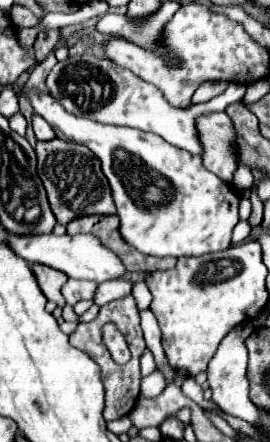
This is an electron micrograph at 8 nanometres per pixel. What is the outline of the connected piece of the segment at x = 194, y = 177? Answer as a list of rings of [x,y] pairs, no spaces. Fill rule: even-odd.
[[[31,89],[27,91],[27,99],[31,101],[31,107],[35,109],[35,113],[45,117],[45,121],[53,127],[59,139],[75,141],[85,147],[91,147],[91,151],[99,157],[103,165],[103,173],[109,179],[113,201],[117,205],[117,215],[121,219],[121,237],[131,247],[135,247],[145,255],[155,255],[155,257],[167,257],[167,255],[183,257],[183,255],[205,255],[213,251],[223,251],[231,245],[231,231],[239,221],[237,209],[239,209],[241,195],[233,185],[223,183],[215,173],[207,171],[199,157],[169,145],[165,139],[161,139],[155,133],[147,133],[131,127],[105,125],[85,117],[71,115],[49,93]],[[119,151],[127,153],[129,165],[133,165],[133,161],[139,161],[149,171],[169,179],[173,187],[173,197],[167,205],[153,205],[153,207],[135,205],[121,177]]]

